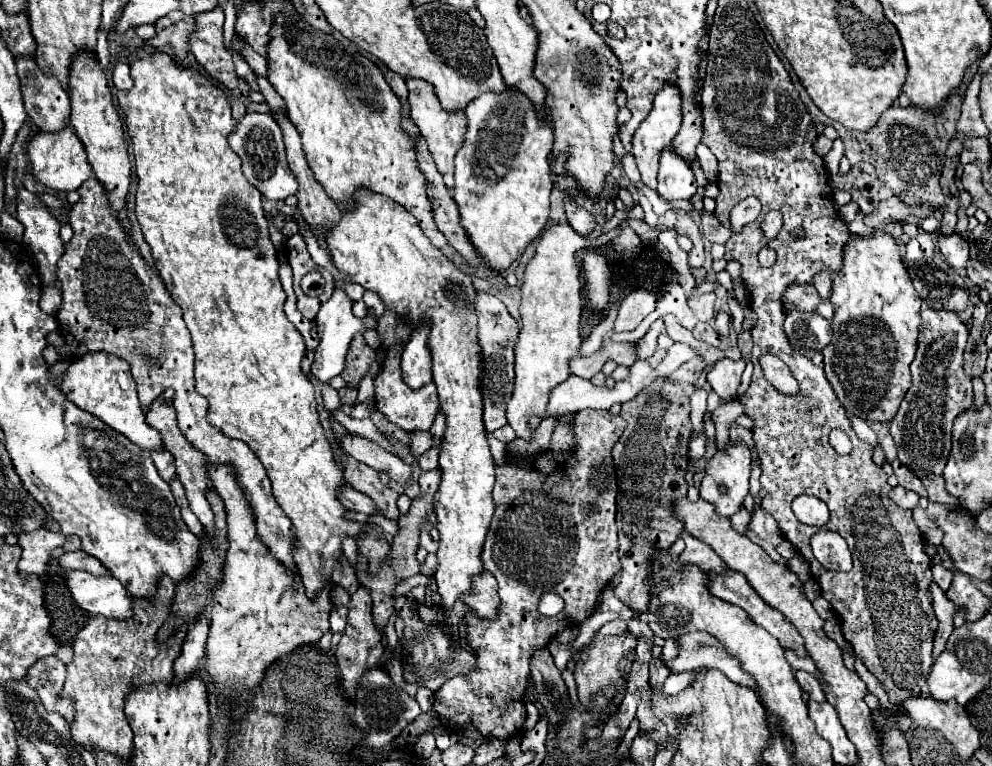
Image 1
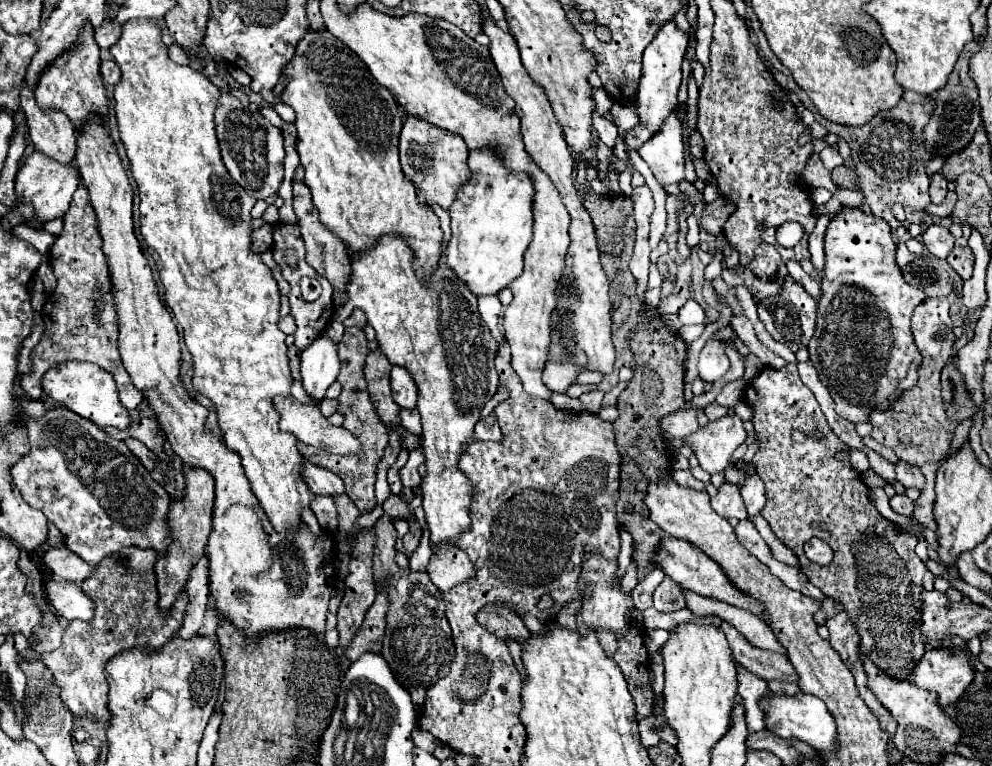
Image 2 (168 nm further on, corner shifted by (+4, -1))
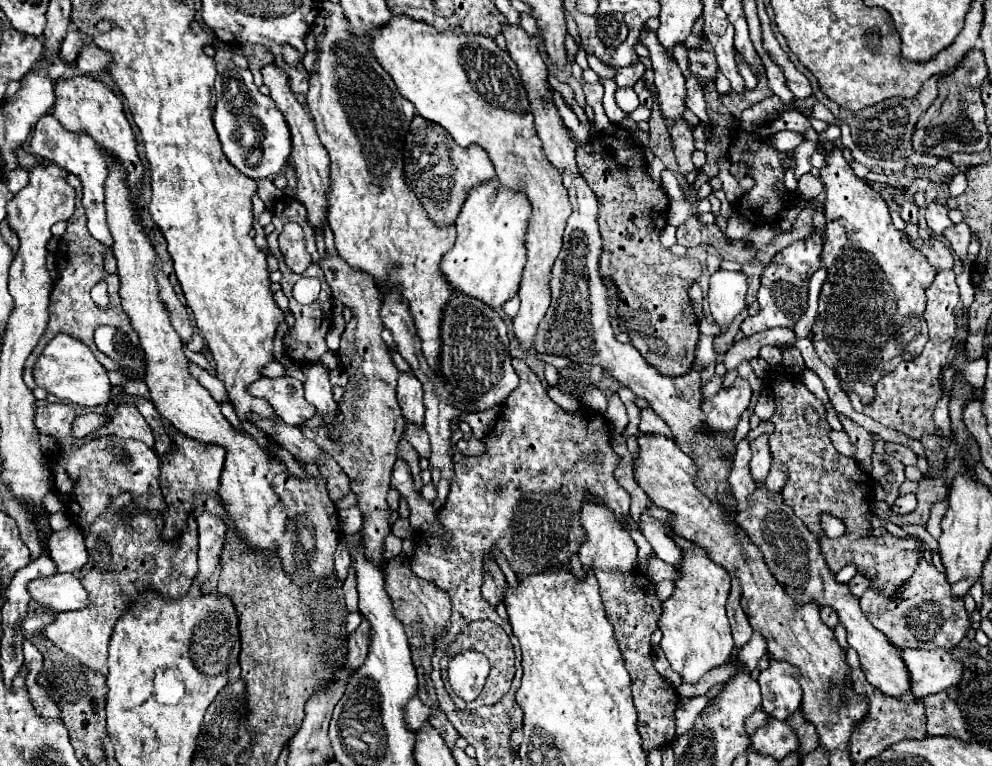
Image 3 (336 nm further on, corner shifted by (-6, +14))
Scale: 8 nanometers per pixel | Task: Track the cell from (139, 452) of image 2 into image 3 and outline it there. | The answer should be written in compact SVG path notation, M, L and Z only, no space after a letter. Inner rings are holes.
M118 404L116 412L112 414L112 422L104 428L94 430L94 434L116 434L122 438L138 438L146 442L150 448L154 446L154 434L148 428L148 422L140 416L140 412L132 404Z

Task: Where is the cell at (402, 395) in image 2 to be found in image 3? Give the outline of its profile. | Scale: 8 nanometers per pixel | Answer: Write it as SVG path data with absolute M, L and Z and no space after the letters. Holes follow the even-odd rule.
M400 372L396 390L404 418L414 424L424 424L424 392L420 380L412 372Z

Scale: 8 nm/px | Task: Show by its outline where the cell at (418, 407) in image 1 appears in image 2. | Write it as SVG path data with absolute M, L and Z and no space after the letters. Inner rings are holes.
M400 409L400 419L402 419L402 427L406 427L410 433L420 435L422 433L422 423L418 419L418 411L402 411Z

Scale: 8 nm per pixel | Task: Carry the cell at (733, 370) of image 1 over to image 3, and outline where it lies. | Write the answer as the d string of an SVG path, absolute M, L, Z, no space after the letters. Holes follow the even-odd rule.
M718 270L710 276L708 302L714 322L720 326L720 336L728 330L732 320L746 308L746 276L742 272Z

